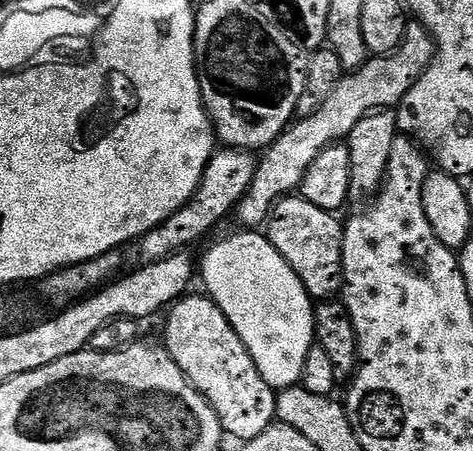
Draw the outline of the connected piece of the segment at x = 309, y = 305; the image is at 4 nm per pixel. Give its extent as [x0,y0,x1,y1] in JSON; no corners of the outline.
[200,231,316,391]

